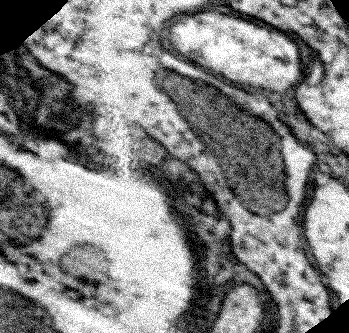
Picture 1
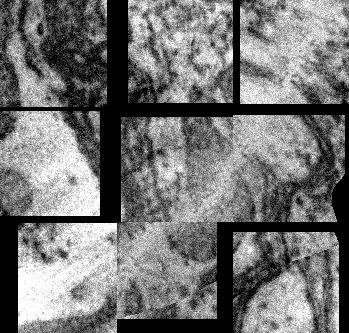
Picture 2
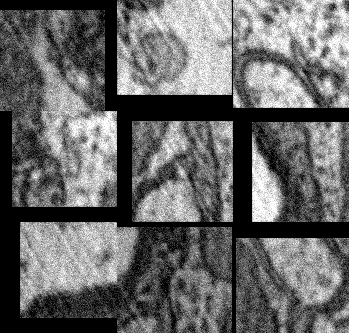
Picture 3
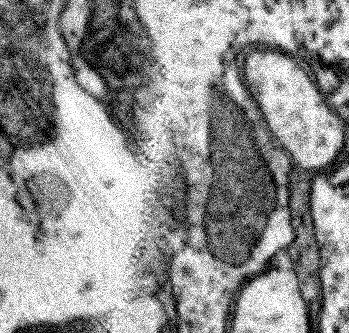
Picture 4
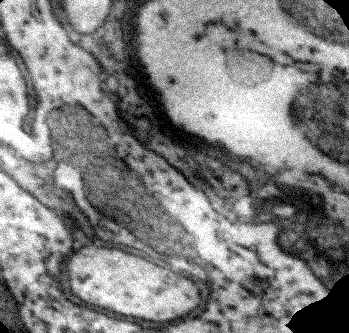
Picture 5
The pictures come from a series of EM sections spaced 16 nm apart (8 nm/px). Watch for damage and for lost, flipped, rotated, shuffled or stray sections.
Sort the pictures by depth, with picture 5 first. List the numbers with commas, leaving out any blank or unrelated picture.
5, 2, 1, 3, 4

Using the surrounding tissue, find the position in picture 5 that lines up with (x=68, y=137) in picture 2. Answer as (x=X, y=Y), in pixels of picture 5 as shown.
(x=237, y=146)

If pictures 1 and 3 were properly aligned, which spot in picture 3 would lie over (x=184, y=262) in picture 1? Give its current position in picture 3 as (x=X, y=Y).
(x=122, y=264)

